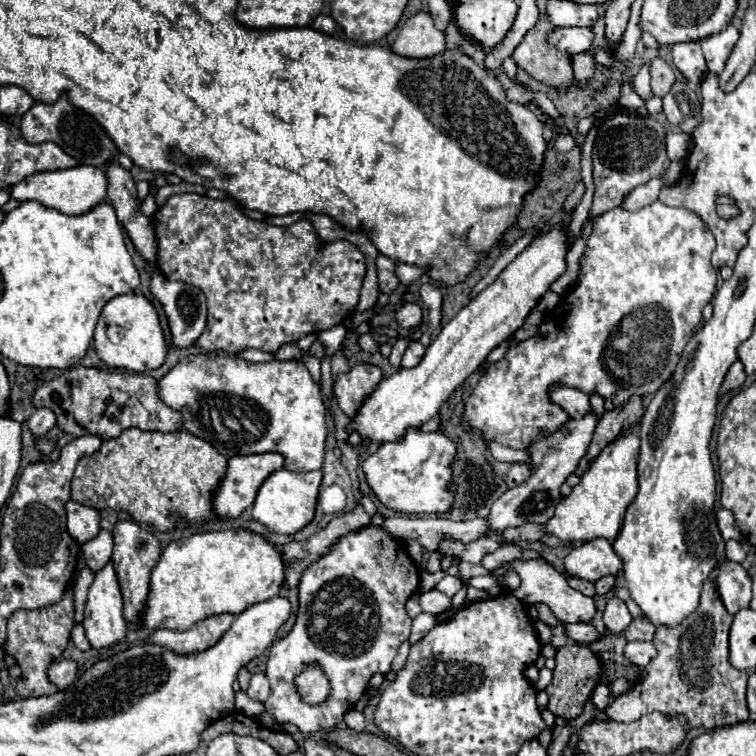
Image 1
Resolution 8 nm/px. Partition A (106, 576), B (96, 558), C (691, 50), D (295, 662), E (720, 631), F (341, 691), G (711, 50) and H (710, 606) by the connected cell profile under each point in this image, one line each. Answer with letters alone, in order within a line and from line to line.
A
B
C
D F
E H
G

